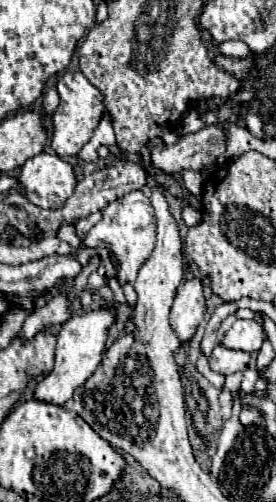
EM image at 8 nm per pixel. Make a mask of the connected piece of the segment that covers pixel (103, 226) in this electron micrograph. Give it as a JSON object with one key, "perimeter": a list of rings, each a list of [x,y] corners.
{"perimeter":[[[128,192],[126,196],[110,202],[106,210],[102,210],[102,220],[90,228],[90,232],[81,240],[81,248],[110,248],[114,256],[120,260],[120,276],[118,280],[134,282],[140,266],[150,258],[150,252],[156,244],[156,218],[150,200],[140,192]]]}

